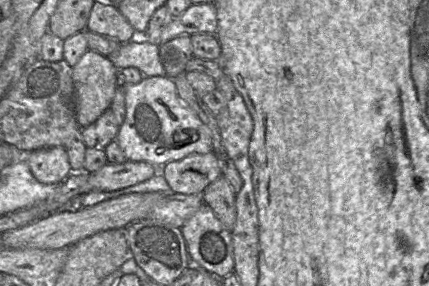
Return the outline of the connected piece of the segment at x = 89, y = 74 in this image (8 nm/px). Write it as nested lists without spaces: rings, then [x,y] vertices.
[[[87,50],[72,68],[72,78],[76,120],[84,128],[111,105],[119,85],[119,70],[108,57]]]

